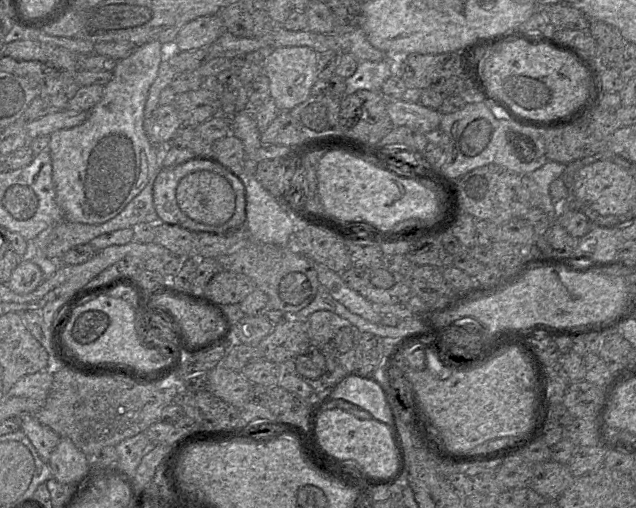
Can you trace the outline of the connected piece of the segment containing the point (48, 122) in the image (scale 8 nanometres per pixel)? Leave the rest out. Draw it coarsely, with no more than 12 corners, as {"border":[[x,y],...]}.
{"border":[[54,111],[27,122],[29,139],[82,124],[90,111]]}

